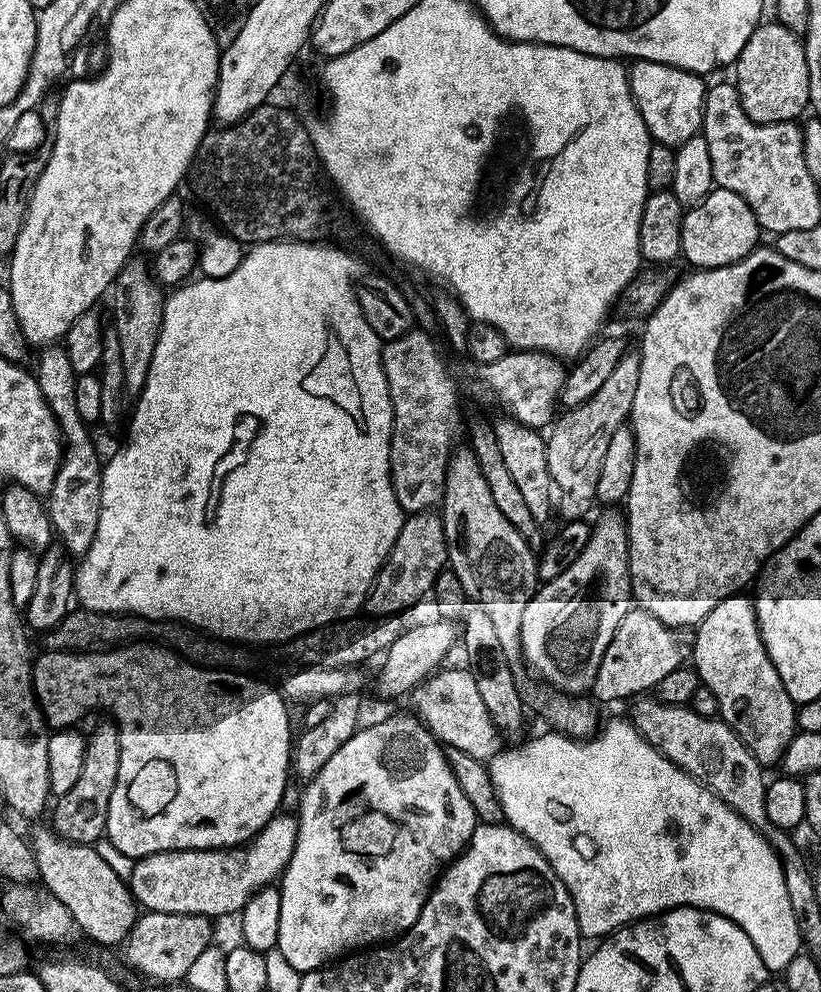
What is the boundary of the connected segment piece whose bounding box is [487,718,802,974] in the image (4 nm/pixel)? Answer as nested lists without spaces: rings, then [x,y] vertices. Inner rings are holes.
[[[631,719],[603,721],[596,735],[582,740],[573,740],[571,736],[563,736],[561,732],[545,731],[545,736],[536,736],[525,742],[521,748],[510,752],[502,750],[497,756],[487,761],[488,773],[494,782],[494,790],[498,802],[504,811],[504,820],[508,827],[522,833],[540,853],[547,858],[554,874],[562,878],[566,890],[571,894],[574,910],[578,918],[581,937],[611,936],[625,924],[633,924],[635,920],[643,920],[649,916],[659,916],[669,908],[705,908],[707,912],[716,912],[720,916],[730,918],[742,930],[746,930],[750,942],[754,942],[754,950],[758,950],[758,958],[766,962],[766,966],[774,974],[783,973],[794,957],[801,955],[802,941],[800,931],[794,922],[794,910],[790,910],[790,898],[786,890],[786,878],[782,874],[780,857],[770,846],[764,835],[743,820],[738,813],[722,798],[715,796],[705,784],[694,779],[689,772],[682,771],[674,762],[670,762],[632,724]]]

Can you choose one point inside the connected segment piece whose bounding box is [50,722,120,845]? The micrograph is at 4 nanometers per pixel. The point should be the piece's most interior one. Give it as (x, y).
(80, 816)

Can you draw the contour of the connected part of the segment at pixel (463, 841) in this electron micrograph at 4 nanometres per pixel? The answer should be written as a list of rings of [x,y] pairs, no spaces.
[[[415,714],[388,716],[369,728],[361,727],[352,735],[350,742],[346,742],[346,746],[342,746],[342,750],[338,750],[338,754],[334,754],[334,758],[330,758],[330,762],[326,762],[326,766],[322,766],[322,770],[318,770],[318,774],[307,781],[304,788],[304,793],[300,796],[294,854],[284,867],[284,875],[278,884],[280,921],[276,943],[286,962],[301,974],[325,967],[345,954],[352,954],[381,942],[391,942],[403,936],[410,926],[414,926],[414,922],[418,922],[418,914],[422,914],[422,906],[432,893],[438,877],[468,847],[472,831],[478,823],[474,806],[470,806],[470,798],[462,794],[462,786],[458,786],[458,778],[454,778],[452,768],[448,765],[445,749]]]

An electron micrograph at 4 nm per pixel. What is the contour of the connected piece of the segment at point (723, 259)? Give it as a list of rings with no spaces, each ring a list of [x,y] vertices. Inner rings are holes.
[[[713,187],[702,202],[687,209],[682,222],[682,246],[680,255],[692,263],[696,270],[705,268],[721,268],[730,266],[742,258],[746,258],[761,243],[762,229],[754,218],[754,210],[734,194],[734,190]]]

